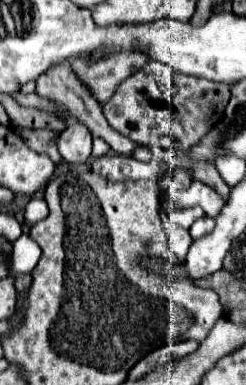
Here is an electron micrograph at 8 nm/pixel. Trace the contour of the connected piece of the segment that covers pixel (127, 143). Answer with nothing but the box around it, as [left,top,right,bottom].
[35,59,137,155]

